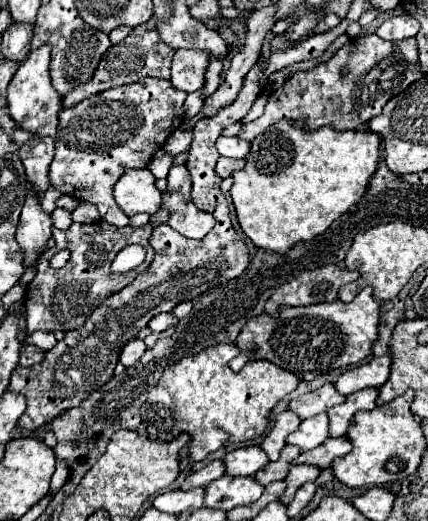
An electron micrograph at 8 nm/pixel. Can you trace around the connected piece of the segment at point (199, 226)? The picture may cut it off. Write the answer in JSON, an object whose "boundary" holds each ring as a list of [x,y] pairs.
{"boundary":[[[184,165],[172,167],[168,173],[168,187],[162,193],[162,205],[170,209],[168,225],[174,231],[188,239],[202,239],[214,227],[214,217],[194,207],[190,187],[192,181],[188,169]]]}

